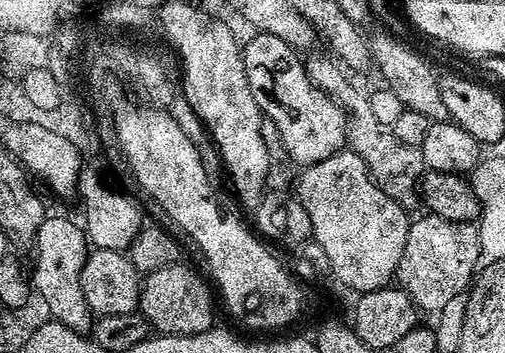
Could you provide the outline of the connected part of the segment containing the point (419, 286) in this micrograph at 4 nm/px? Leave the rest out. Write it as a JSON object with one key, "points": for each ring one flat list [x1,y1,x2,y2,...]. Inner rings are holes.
{"points":[[429,212,423,213,423,215,423,218,415,217,411,221,408,244,404,244,404,256,400,256,396,282,400,289,411,298,419,311,437,312,444,308,444,304,448,304,448,300,452,300,452,296,466,294,471,289,476,278,476,271,479,269,477,266,480,266,482,249,475,223,444,220]]}

